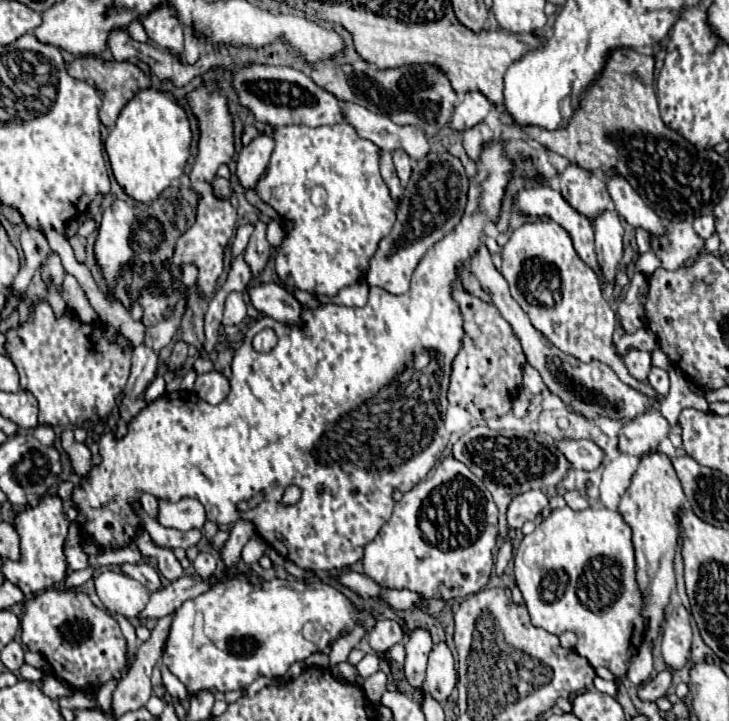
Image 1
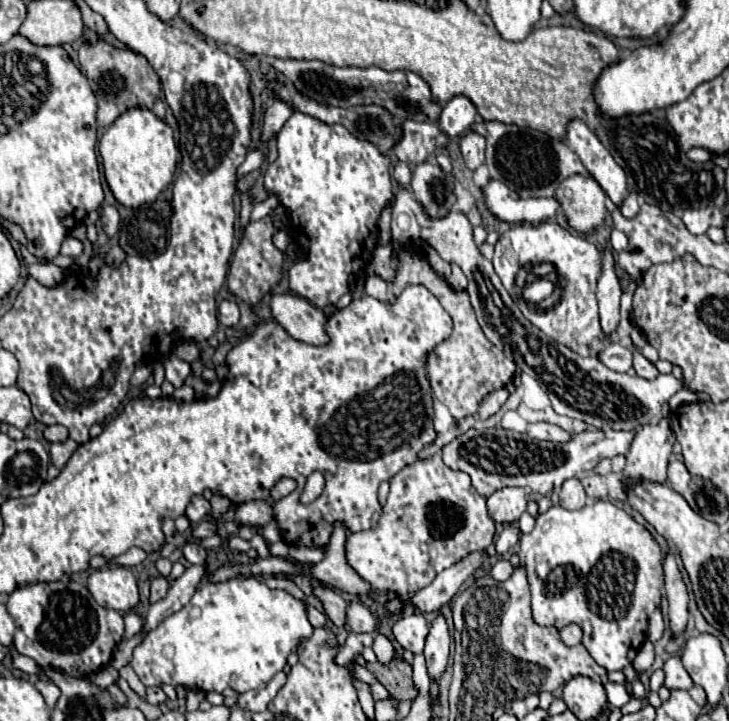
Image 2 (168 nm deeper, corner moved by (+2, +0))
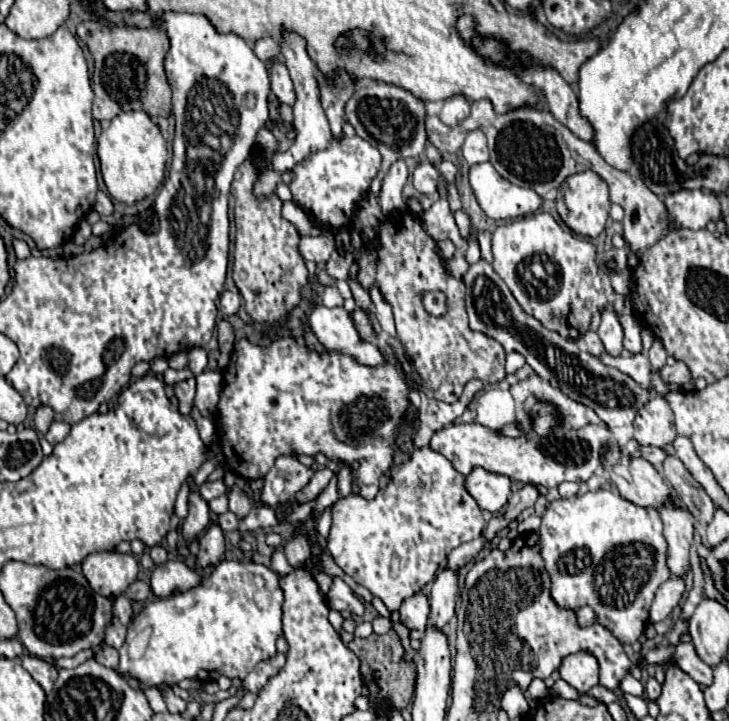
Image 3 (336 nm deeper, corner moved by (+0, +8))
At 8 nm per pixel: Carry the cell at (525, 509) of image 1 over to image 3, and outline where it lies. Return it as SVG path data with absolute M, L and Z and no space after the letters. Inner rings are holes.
M473 469L465 477L465 487L477 505L491 513L499 511L511 495L511 479L497 473L487 473L485 469Z

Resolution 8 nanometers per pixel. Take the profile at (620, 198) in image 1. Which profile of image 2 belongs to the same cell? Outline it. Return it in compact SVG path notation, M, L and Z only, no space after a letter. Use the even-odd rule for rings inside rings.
M575 119L569 123L567 145L579 155L585 169L603 187L603 191L613 201L613 205L621 207L629 195L625 171L615 163L615 159L601 145L601 141L595 137L595 133L589 131L589 127L583 121Z

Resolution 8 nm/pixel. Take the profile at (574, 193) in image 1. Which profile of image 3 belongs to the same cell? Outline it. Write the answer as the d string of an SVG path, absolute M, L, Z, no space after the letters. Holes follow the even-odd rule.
M583 171L577 175L571 175L563 181L563 185L559 187L559 195L557 195L557 213L561 217L561 221L577 235L583 237L597 237L599 233L605 231L607 219L609 219L609 191L607 191L607 183L591 171Z

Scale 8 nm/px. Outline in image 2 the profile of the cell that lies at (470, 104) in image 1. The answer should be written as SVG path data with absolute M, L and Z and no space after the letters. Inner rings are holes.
M457 95L443 107L439 117L439 127L449 137L459 137L461 133L471 129L471 125L475 123L475 115L477 115L477 109L471 103L471 99Z

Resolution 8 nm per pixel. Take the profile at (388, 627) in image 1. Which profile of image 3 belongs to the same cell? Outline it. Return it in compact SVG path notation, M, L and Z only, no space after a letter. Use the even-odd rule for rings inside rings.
M333 577L331 589L325 595L325 603L327 603L329 609L337 609L337 611L349 609L355 615L363 615L365 613L365 607L361 603L361 599L355 597L355 593L349 589L349 585L341 577Z

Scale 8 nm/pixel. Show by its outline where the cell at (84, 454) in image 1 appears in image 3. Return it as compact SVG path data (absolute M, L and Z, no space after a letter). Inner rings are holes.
M39 405L33 421L35 421L35 429L39 433L45 433L49 429L49 425L53 423L53 409L49 405Z

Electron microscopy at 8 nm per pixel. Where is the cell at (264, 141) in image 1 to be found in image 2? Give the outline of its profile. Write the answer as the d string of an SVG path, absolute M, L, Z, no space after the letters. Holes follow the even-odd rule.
M275 101L267 111L265 111L265 119L263 119L263 127L261 127L261 143L269 143L269 139L277 137L281 127L285 125L285 121L293 115L293 111L287 107L287 103L283 101Z

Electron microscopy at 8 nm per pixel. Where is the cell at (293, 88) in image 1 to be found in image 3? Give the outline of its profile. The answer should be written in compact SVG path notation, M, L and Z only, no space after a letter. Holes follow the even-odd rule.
M361 83L357 87L357 93L351 95L351 99L345 105L345 119L355 127L359 137L371 141L371 145L375 145L381 151L383 167L379 171L379 177L383 177L397 159L419 157L425 151L425 103L397 85Z

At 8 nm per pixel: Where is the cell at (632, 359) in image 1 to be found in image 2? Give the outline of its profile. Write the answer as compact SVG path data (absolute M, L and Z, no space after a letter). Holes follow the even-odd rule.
M613 343L599 353L599 359L613 371L629 371L633 367L633 349Z

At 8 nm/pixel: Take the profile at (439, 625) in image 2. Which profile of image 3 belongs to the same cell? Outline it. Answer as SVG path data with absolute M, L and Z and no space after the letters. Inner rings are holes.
M441 569L433 581L431 587L431 625L435 627L443 627L453 615L455 615L455 601L459 595L459 587L457 587L457 571L453 569Z

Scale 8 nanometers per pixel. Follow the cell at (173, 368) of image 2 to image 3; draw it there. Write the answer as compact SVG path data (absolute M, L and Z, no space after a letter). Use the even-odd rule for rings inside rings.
M194 376L183 381L183 383L177 383L177 385L175 385L175 397L177 397L179 413L189 415L189 413L193 411L193 397L195 397L195 393L196 379Z

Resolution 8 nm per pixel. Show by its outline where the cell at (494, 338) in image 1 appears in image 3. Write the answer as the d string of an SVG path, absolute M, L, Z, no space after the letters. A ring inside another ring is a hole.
M409 211L387 217L377 227L377 245L367 243L357 265L359 285L363 289L371 289L375 285L383 299L391 305L397 339L403 343L405 353L415 365L415 371L429 385L437 401L455 403L469 379L481 379L485 385L505 379L503 347L495 339L469 329L465 311L465 285L447 271L443 259L439 257L437 243L431 235L427 235L419 217L411 215ZM425 291L445 293L447 313L443 317L433 319L423 309L421 295Z

